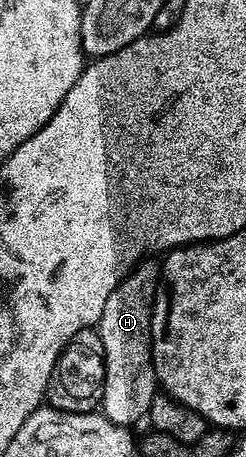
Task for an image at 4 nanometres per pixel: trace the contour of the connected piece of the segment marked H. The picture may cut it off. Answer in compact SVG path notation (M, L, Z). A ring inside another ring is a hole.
M145 258L124 277L124 281L106 298L102 306L102 318L98 331L102 338L104 351L104 398L102 415L115 424L133 426L143 421L148 407L158 394L156 371L152 365L152 304L156 301L156 287L160 285L160 264L155 259Z

